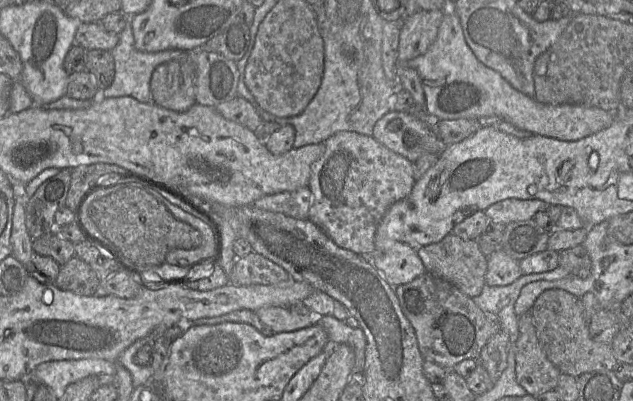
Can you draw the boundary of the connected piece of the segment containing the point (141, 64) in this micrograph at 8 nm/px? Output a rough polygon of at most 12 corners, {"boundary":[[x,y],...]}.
{"boundary":[[131,16],[110,52],[113,82],[93,100],[130,96],[152,103],[155,68],[185,61],[183,50],[136,49]]}

